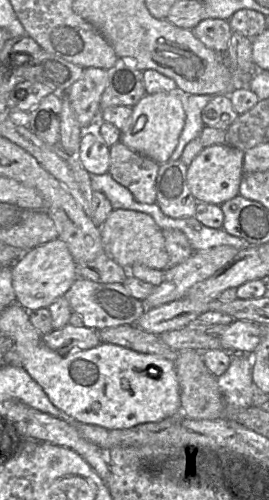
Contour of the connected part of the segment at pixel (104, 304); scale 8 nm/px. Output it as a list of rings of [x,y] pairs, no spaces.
[[[76,278],[64,296],[72,311],[81,315],[83,326],[97,330],[135,324],[146,311],[143,302],[134,298],[122,283],[97,283],[85,278]]]

